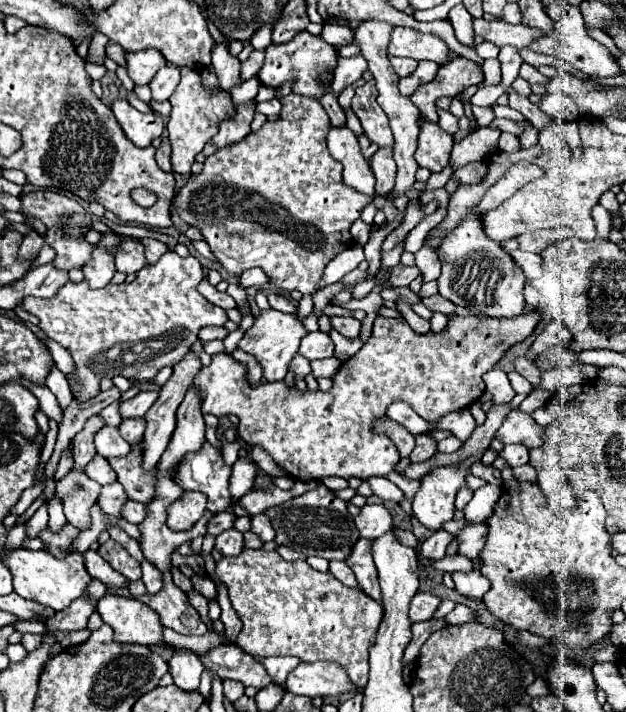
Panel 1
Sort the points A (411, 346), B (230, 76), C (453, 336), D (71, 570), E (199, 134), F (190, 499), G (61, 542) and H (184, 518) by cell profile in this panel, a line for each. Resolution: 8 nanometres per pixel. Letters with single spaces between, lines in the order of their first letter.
A C
B
D
E
F H
G

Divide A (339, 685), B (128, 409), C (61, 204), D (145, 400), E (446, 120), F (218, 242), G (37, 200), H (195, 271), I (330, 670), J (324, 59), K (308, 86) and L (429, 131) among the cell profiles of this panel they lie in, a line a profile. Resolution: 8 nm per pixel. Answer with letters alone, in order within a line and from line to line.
A I
B D
C G
E
F
H
J K
L

